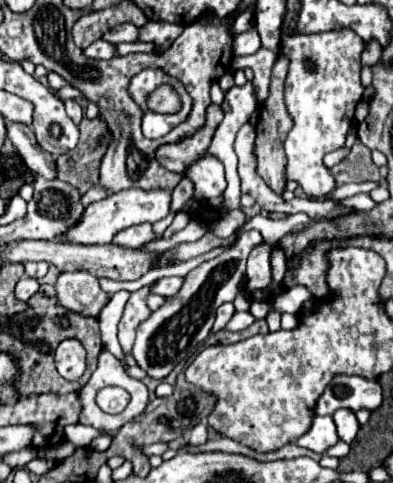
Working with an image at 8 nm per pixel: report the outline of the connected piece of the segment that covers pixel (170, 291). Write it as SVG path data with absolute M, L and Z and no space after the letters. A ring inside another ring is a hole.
M172 276L172 278L160 278L160 280L152 286L152 292L170 298L170 296L174 296L174 294L180 290L182 284L184 284L184 278L178 278L178 276Z

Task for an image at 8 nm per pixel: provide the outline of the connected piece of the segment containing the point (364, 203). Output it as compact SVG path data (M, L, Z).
M356 194L356 196L352 196L352 198L346 198L342 204L344 204L344 206L352 206L352 208L356 208L356 210L360 210L360 212L368 212L370 208L376 206L376 202L374 202L368 194Z

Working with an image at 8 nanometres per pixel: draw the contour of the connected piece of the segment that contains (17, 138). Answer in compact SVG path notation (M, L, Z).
M8 122L8 142L18 150L20 158L32 172L36 172L44 178L56 178L54 158L38 146L30 126Z

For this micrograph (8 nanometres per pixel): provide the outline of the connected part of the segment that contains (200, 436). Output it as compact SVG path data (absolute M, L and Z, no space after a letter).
M202 420L200 424L196 424L196 426L190 430L188 444L192 444L192 446L198 446L198 444L204 444L204 442L206 442L206 422Z

